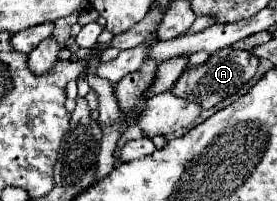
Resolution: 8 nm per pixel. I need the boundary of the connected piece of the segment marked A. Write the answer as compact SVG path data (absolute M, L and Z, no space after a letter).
M233 47L219 49L219 51L211 53L203 65L187 67L183 71L183 75L175 81L171 91L179 97L195 99L197 103L203 105L203 109L209 109L209 107L215 107L217 103L221 103L223 99L235 95L255 75L257 65L259 65L259 59L255 55L251 55L249 51L237 51Z

